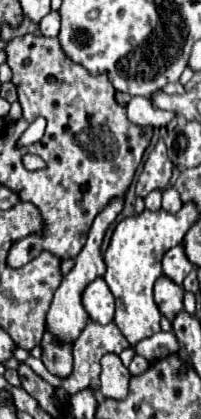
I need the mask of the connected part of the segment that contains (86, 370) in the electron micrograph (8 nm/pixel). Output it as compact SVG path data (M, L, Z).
M88 322L84 326L84 330L80 332L78 340L74 342L74 368L72 368L72 374L68 378L56 378L54 374L50 374L46 370L42 360L40 358L32 358L28 356L24 360L24 364L28 364L40 378L44 378L46 382L50 382L54 388L64 388L68 394L76 394L84 388L88 388L92 382L98 382L98 376L100 376L100 358L106 354L106 352L114 352L114 354L120 354L124 348L128 348L130 344L126 342L126 338L122 336L122 332L118 330L118 326L114 322L102 326L98 322Z

